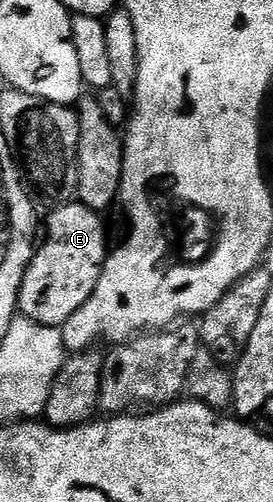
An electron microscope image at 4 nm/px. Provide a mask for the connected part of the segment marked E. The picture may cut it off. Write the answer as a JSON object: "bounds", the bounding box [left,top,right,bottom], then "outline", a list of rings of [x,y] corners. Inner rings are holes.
{"bounds":[18,202,110,328],"outline":[[[69,202],[62,204],[51,209],[52,212],[48,216],[48,229],[43,229],[42,232],[42,243],[35,249],[32,264],[28,268],[28,273],[24,275],[24,281],[20,287],[20,302],[18,305],[19,311],[23,315],[29,316],[30,319],[36,324],[45,324],[51,328],[60,328],[61,326],[67,325],[70,314],[74,314],[81,308],[82,305],[90,298],[90,294],[94,294],[94,290],[98,286],[100,281],[100,275],[104,269],[104,263],[108,260],[108,254],[110,251],[110,245],[108,245],[108,236],[104,233],[104,224],[102,221],[101,213],[93,212],[91,208],[86,207],[84,204],[79,202]]]}

